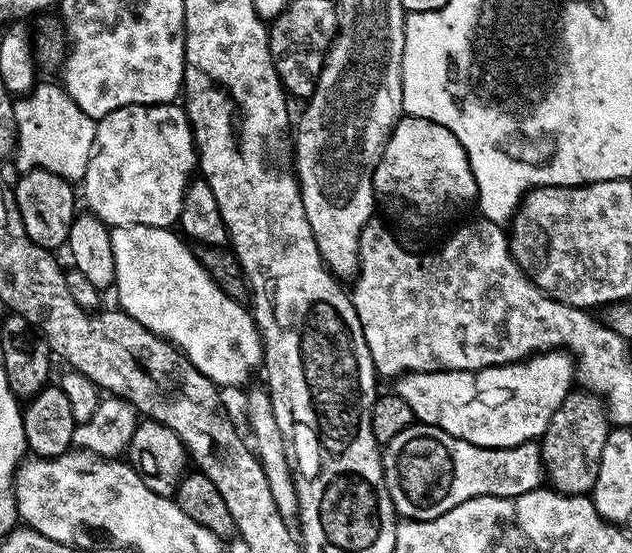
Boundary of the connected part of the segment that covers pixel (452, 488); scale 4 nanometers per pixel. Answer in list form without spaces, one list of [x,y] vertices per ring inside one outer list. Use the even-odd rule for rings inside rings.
[[[409,425],[381,450],[382,470],[390,501],[399,518],[431,521],[452,507],[477,497],[515,497],[531,493],[544,481],[537,440],[507,449],[476,447],[435,425]]]

